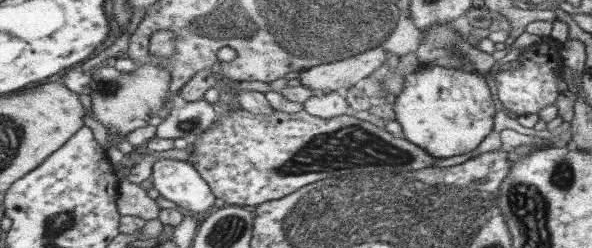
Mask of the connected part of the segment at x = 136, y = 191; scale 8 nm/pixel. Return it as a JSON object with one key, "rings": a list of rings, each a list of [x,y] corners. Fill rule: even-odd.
{"rings":[[[128,177],[119,181],[117,206],[120,215],[133,215],[146,221],[157,219],[161,210],[155,199],[150,198],[140,184],[130,183]]]}

